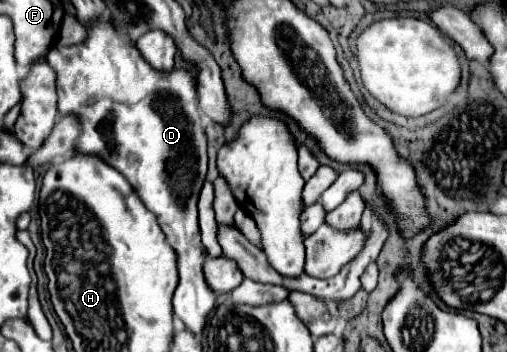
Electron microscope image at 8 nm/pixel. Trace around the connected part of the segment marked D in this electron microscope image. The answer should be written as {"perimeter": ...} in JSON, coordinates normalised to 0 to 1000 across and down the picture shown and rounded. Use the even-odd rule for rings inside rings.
{"perimeter":[[[193,45],[170,68],[170,114],[146,131],[107,131],[95,148],[95,182],[110,199],[110,244],[114,244],[114,318],[122,330],[146,324],[162,335],[158,386],[150,398],[146,426],[158,438],[189,438],[213,472],[229,477],[268,540],[272,563],[284,585],[308,614],[320,659],[327,665],[331,693],[351,722],[351,773],[355,801],[343,830],[343,892],[363,915],[363,926],[394,955],[406,920],[410,886],[426,864],[426,835],[410,818],[398,750],[406,733],[406,710],[394,688],[391,648],[391,551],[406,511],[406,369],[402,341],[391,313],[391,261],[387,261],[387,193],[343,193],[339,205],[308,205],[280,170],[276,142],[260,114],[237,102],[229,80],[221,80],[221,57]]]}

